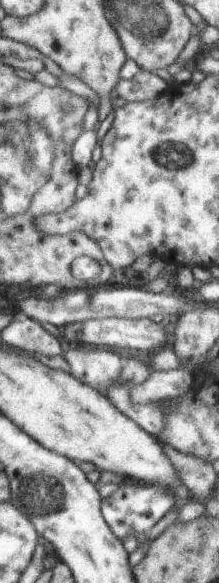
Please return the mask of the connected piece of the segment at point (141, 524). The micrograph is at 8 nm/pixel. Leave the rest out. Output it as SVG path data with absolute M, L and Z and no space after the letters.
M121 483L117 490L108 497L100 499L100 510L109 529L116 537L130 537L137 533L146 534L149 529L175 506L173 493L165 491L159 485L144 485L137 483Z

